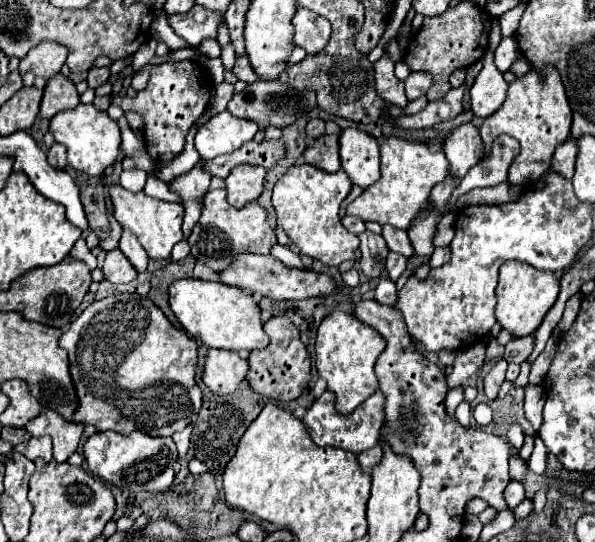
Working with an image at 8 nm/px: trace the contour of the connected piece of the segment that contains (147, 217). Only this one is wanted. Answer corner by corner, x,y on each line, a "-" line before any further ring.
114,183
108,185
108,197
112,201
112,215
114,219
124,227
130,229
140,245
146,249
146,253
152,259
166,259
170,257
172,247
182,241
182,217
184,217
184,207
180,203
168,203
168,201
160,201
154,197
148,197
144,191
132,193
128,189
124,189
122,185

